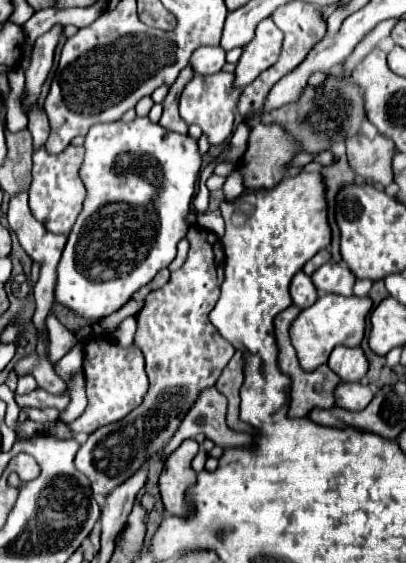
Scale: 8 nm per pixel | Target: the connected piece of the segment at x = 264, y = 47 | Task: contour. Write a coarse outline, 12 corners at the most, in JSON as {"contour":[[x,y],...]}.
{"contour":[[270,17],[242,49],[236,87],[246,87],[280,57],[284,33]]}

